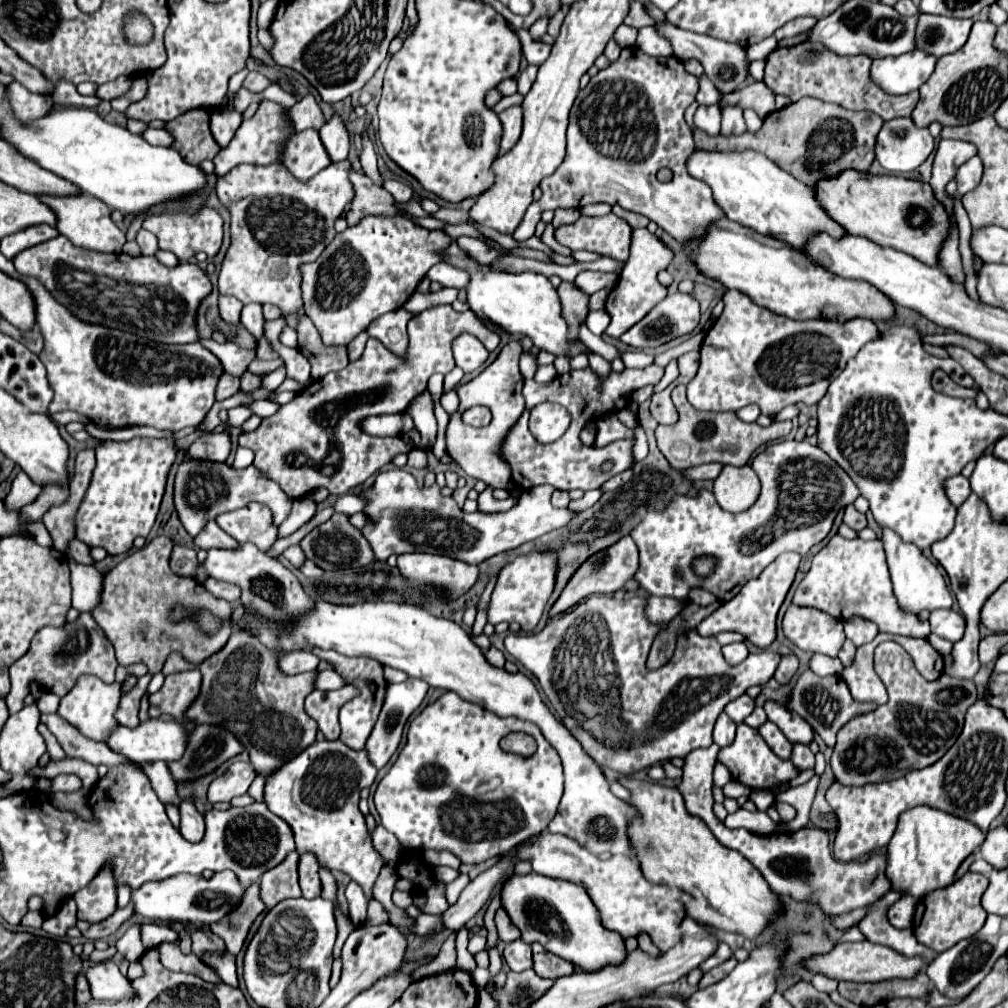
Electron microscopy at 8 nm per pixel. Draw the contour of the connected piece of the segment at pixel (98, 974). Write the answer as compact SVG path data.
M113 961L91 965L85 971L85 977L91 989L93 1001L121 1001L133 995L133 991L129 993L131 981L127 979L125 979L125 991L123 991L123 975Z

